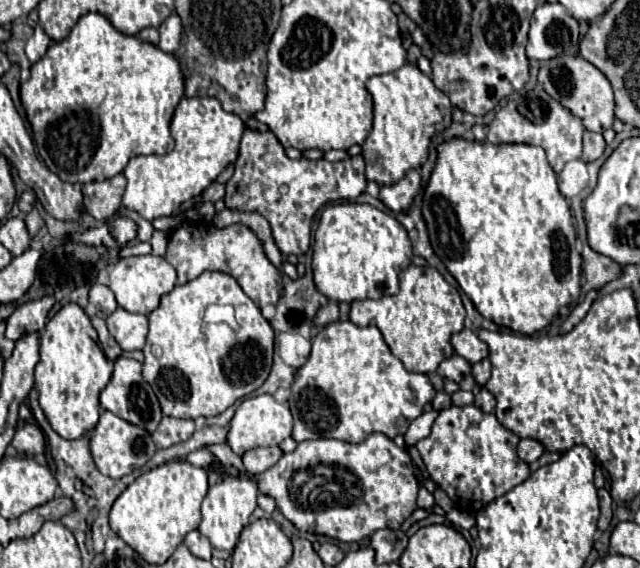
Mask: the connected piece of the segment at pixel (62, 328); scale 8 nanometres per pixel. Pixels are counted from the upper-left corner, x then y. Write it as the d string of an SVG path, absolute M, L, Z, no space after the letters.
M67 304L63 306L45 326L45 330L39 336L39 346L41 346L41 360L35 368L35 390L39 392L39 404L51 424L51 428L65 440L77 440L83 434L91 432L97 422L99 422L99 394L107 386L111 372L113 372L113 362L107 360L103 350L99 348L97 342L97 332L91 326L91 320L79 308L77 304Z

